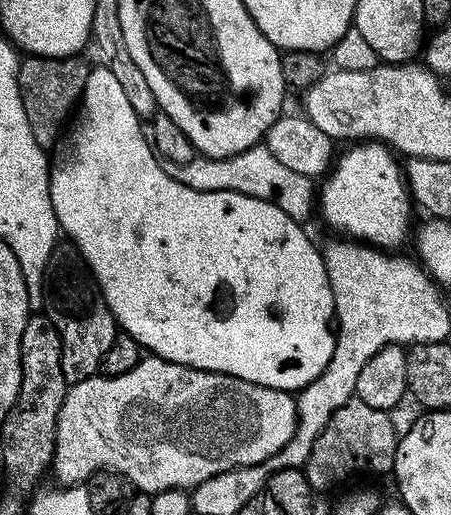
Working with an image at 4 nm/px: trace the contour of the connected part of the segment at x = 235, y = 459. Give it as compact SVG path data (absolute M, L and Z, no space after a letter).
M157 356L143 357L141 362L132 368L132 372L124 372L124 376L95 376L75 382L66 391L66 399L60 408L58 427L56 428L56 440L54 441L54 461L52 474L59 478L63 487L77 486L85 483L93 474L102 471L123 474L135 491L143 494L155 495L165 490L185 490L199 486L204 480L212 480L212 476L220 476L229 470L239 470L245 466L255 466L272 456L276 456L292 440L298 423L298 403L295 395L288 390L277 390L260 384L252 384L248 380L240 380L231 374L217 374L211 370L197 370L191 366L181 366L175 362L169 362Z

